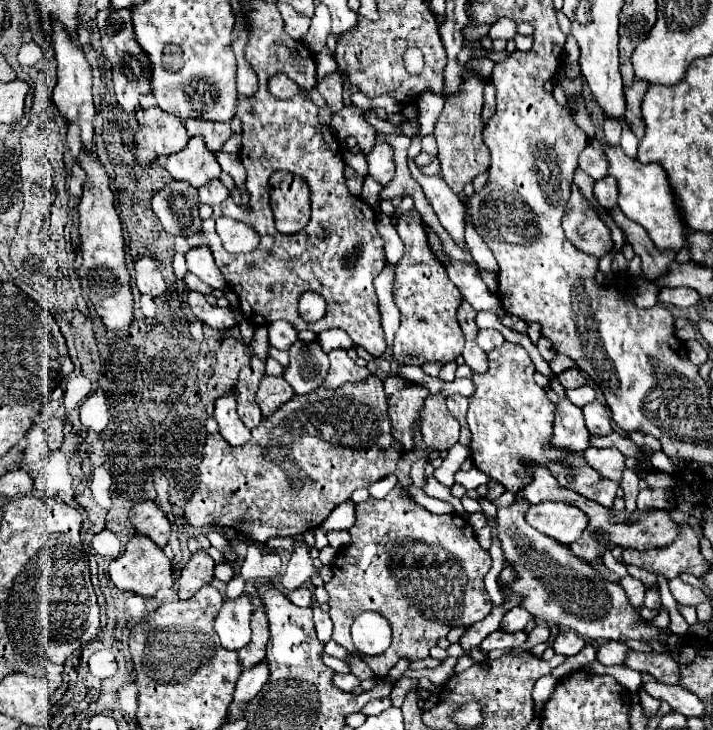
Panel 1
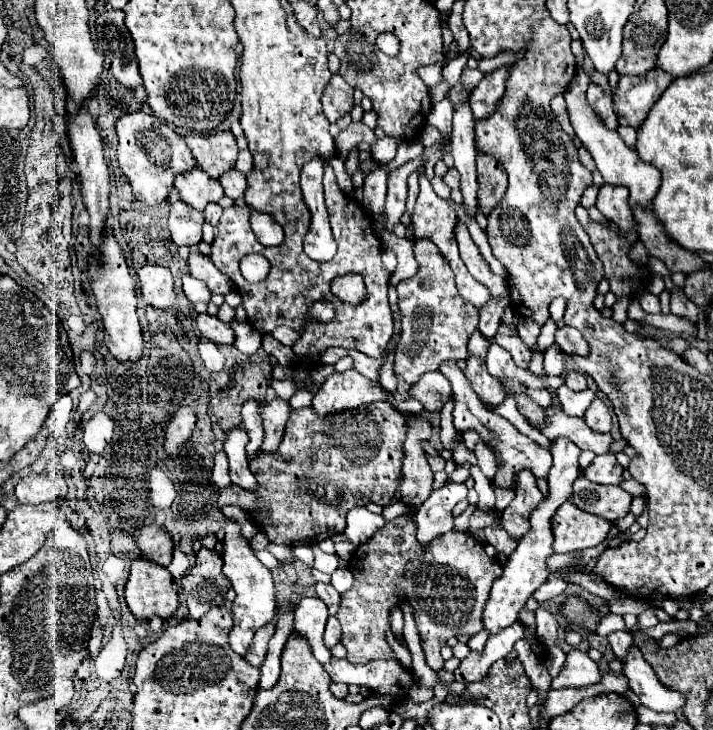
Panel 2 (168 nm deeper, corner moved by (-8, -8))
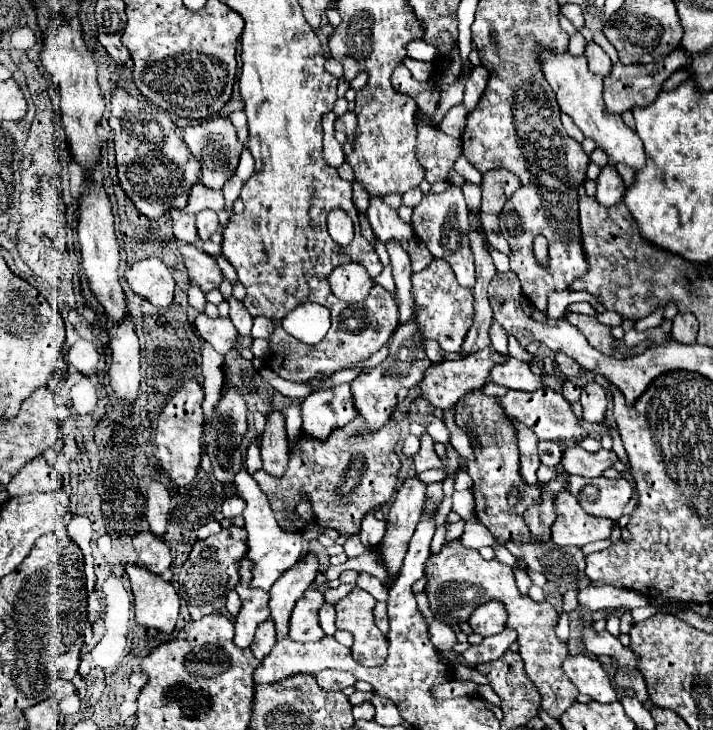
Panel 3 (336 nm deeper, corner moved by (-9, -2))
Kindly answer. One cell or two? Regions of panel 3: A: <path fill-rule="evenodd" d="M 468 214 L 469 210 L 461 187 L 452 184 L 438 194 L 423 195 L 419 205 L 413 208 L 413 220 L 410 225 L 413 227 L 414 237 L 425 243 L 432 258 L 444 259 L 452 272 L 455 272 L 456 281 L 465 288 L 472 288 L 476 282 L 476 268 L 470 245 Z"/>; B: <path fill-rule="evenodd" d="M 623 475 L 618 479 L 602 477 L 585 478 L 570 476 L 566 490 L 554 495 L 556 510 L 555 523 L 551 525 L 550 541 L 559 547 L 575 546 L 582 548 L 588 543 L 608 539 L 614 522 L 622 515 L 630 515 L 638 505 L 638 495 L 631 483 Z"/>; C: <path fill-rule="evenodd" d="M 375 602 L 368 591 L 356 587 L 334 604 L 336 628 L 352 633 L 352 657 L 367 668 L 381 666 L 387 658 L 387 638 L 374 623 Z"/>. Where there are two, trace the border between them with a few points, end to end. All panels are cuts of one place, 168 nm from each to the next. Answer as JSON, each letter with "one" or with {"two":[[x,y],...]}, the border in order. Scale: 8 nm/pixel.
{"A":"one","B":{"two":[[566,490],[586,512],[614,521]]},"C":"one"}

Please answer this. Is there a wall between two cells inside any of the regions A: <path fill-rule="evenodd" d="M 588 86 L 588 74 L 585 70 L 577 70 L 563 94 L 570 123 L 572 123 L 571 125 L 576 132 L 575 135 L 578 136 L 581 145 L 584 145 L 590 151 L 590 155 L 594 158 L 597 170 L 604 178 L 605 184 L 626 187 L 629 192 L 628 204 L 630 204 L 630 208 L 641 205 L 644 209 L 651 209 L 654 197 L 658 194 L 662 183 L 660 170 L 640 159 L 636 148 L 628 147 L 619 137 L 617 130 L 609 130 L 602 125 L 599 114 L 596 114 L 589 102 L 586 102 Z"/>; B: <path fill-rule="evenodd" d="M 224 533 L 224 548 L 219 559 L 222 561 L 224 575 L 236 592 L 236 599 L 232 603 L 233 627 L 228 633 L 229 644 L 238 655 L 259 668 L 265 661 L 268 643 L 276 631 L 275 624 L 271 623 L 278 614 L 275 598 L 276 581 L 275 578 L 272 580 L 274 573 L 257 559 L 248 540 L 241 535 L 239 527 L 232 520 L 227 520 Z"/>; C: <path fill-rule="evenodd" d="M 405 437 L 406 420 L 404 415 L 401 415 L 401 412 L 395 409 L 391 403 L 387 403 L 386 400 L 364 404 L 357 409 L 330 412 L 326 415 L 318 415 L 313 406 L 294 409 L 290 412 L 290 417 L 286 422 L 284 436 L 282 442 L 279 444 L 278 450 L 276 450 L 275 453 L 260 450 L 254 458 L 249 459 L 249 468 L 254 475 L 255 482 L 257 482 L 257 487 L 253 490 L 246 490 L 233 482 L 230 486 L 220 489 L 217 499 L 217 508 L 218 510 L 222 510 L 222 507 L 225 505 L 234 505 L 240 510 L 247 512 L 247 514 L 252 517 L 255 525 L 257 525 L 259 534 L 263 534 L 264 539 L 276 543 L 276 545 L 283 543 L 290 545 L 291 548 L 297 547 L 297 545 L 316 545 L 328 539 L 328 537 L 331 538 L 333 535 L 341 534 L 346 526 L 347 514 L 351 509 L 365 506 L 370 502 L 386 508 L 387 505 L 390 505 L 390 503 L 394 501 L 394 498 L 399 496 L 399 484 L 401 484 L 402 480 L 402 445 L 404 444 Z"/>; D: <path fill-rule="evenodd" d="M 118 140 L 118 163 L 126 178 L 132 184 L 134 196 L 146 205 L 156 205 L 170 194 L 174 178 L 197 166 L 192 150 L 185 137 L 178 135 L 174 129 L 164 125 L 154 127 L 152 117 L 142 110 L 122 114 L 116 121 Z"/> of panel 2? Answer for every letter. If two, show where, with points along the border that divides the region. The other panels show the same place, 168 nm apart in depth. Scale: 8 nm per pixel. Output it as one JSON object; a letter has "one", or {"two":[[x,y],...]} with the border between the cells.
{"A":"one","B":{"two":[[270,622],[266,622],[253,635],[245,656]]},"C":"one","D":"one"}

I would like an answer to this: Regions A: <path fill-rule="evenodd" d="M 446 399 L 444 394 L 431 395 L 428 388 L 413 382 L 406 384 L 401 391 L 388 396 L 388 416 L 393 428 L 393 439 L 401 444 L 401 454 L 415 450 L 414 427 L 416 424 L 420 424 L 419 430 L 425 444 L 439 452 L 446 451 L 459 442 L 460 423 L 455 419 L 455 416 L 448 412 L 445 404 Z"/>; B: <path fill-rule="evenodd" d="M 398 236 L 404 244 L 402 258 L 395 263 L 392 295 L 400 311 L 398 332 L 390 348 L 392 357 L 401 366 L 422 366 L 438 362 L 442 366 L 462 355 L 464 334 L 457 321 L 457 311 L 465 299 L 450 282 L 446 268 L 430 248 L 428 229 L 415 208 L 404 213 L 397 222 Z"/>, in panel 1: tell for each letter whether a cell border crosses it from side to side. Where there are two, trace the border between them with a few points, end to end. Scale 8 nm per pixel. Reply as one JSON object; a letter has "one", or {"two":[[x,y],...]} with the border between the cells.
{"A":{"two":[[430,393],[424,399],[422,408],[419,411],[419,423]]},"B":"one"}

